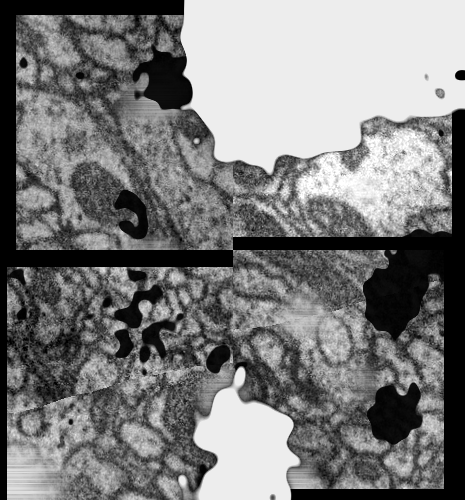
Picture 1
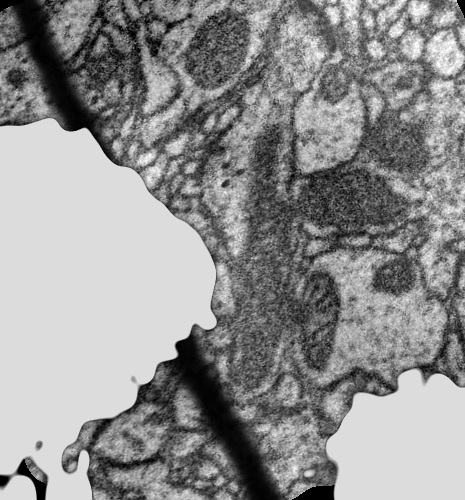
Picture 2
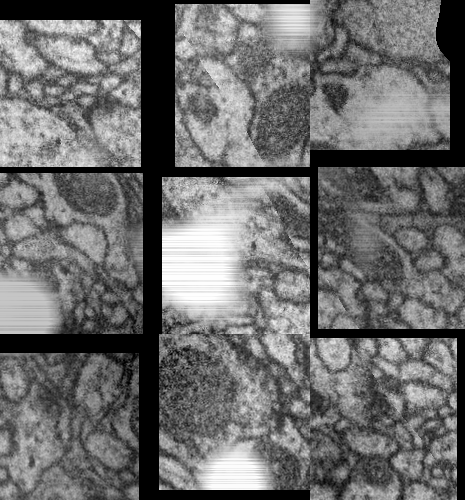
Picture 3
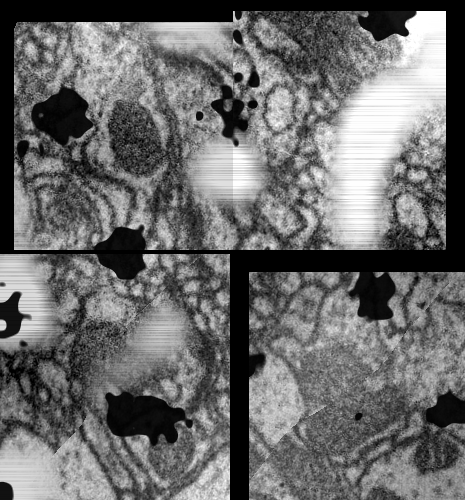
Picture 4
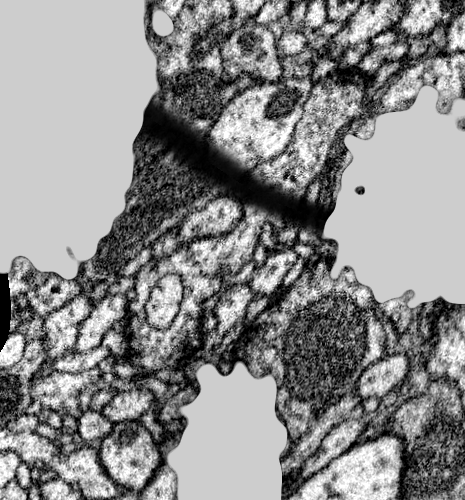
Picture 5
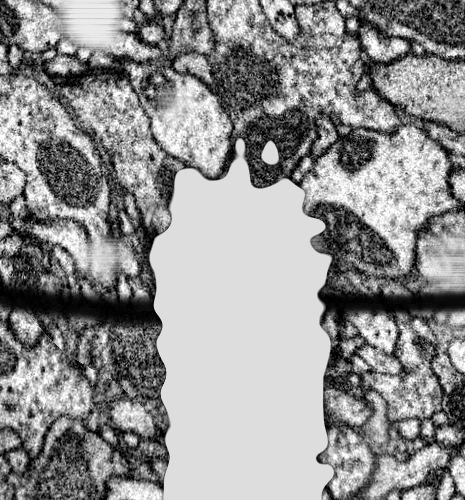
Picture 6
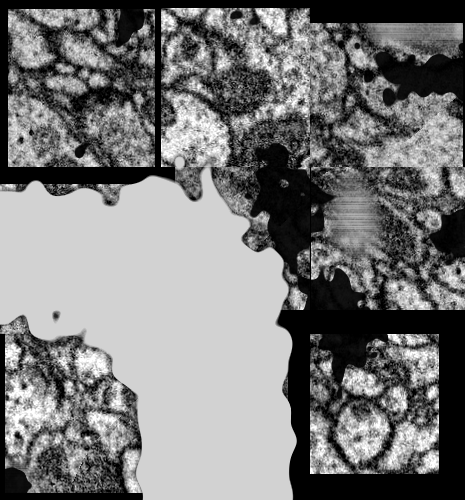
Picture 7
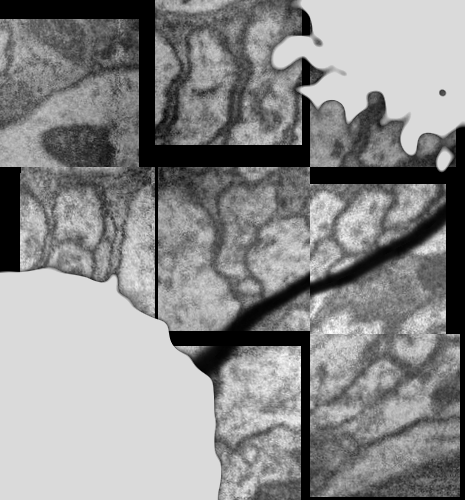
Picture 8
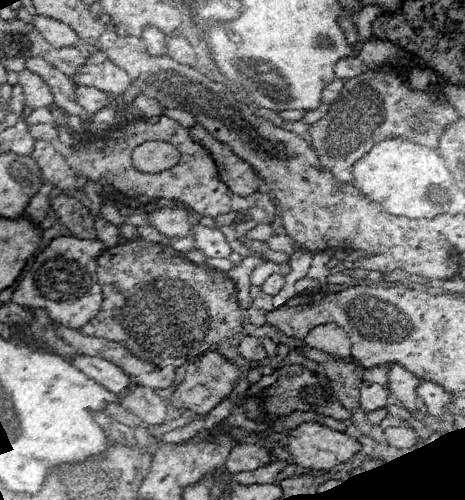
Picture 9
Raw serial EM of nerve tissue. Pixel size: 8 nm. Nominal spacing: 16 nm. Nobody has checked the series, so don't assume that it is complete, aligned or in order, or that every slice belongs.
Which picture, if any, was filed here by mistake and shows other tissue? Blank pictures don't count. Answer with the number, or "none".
8

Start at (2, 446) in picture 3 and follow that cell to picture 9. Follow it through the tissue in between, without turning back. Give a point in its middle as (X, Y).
(195, 497)

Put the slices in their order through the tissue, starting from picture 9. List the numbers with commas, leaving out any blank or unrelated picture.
9, 3, 1, 5, 7, 2, 6, 4

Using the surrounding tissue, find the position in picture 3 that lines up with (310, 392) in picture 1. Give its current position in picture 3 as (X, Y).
(314, 400)

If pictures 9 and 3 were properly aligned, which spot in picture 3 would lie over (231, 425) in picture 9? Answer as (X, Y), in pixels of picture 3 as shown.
(49, 379)

